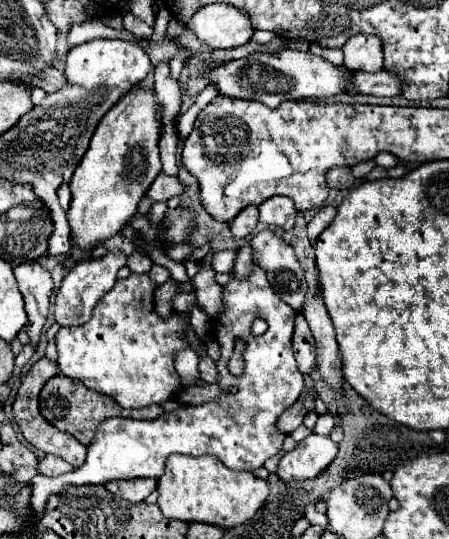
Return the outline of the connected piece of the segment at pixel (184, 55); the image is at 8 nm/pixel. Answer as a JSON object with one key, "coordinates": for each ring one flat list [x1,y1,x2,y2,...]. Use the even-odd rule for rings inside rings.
{"coordinates":[[184,50,184,52,180,52,178,56,174,56,174,60,170,62,172,78,174,78,174,80,178,80,178,78,180,78,180,72,182,72,182,68,184,68,184,62,188,60,188,56,190,56,190,50]]}

